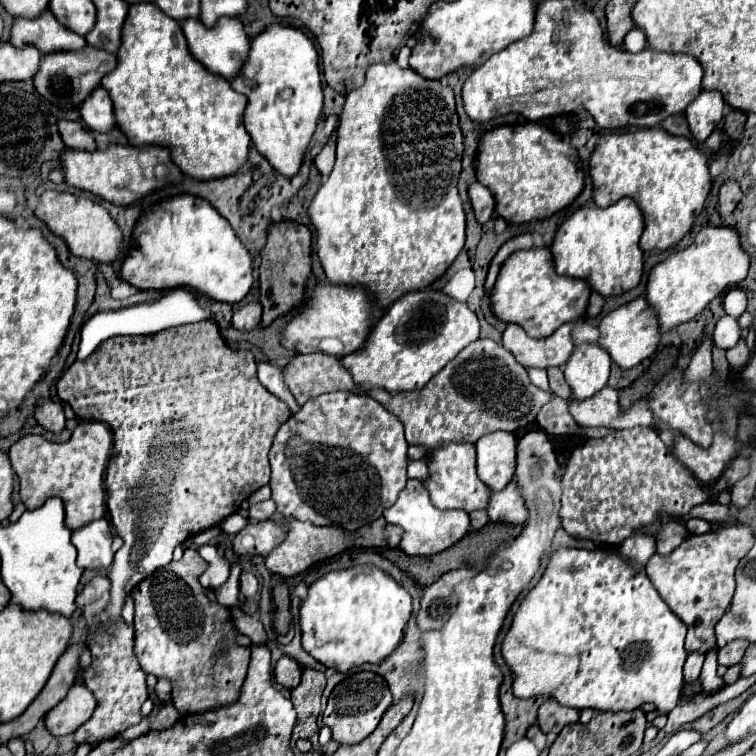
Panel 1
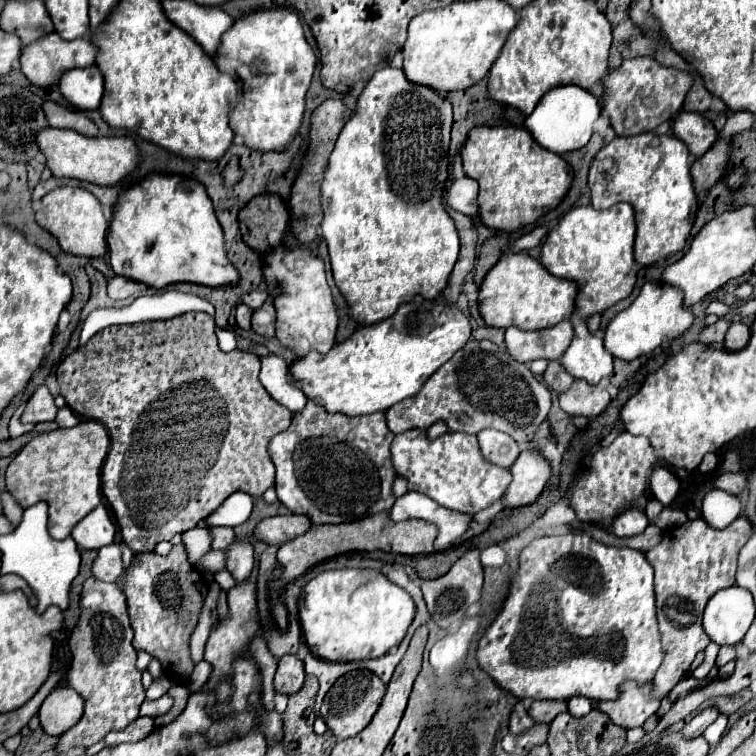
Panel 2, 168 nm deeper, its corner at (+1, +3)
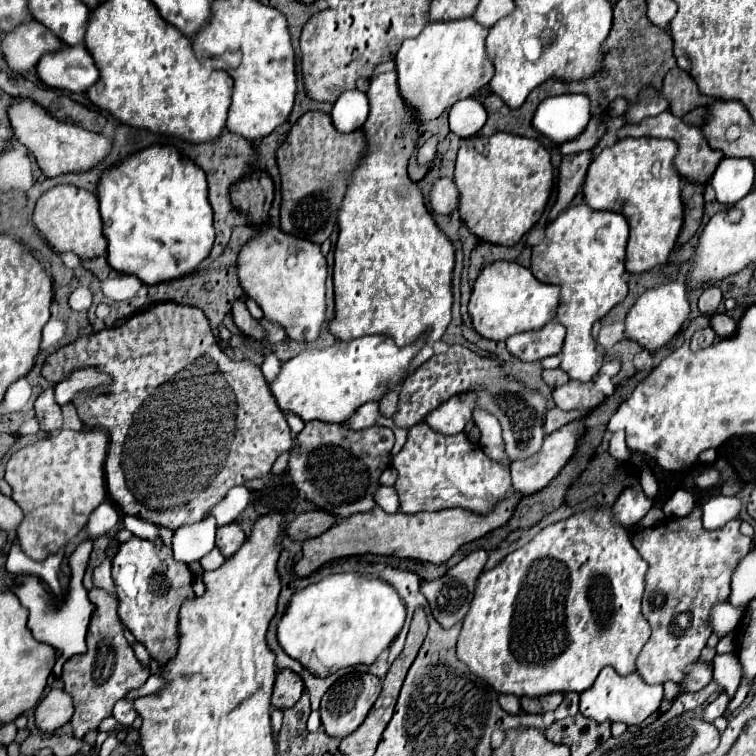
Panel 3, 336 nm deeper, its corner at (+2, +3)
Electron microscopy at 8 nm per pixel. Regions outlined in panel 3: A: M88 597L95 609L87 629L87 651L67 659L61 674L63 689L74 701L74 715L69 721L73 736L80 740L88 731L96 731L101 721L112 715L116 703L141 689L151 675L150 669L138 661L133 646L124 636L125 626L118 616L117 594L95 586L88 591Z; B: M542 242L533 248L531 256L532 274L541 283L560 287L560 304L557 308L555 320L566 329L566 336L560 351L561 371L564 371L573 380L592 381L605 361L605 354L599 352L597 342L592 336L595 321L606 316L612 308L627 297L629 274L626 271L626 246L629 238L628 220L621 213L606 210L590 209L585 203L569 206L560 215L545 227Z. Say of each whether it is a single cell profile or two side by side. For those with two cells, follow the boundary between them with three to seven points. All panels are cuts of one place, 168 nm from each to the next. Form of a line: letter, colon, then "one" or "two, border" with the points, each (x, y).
A: one
B: one

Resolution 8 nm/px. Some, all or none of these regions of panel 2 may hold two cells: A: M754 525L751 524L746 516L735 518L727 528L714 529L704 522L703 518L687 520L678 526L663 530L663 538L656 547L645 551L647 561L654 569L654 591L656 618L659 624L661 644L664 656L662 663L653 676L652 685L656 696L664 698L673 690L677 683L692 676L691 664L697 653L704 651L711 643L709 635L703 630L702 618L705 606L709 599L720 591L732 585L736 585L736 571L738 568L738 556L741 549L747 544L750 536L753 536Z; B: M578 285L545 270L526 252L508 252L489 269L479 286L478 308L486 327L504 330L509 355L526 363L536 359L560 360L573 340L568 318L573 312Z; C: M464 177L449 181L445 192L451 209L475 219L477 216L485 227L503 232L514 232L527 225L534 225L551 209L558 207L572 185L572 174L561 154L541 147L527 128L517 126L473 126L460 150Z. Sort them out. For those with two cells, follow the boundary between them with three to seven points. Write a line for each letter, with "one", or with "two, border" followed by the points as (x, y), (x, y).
A: one
B: two, border (567, 319), (564, 318), (551, 326), (535, 330), (522, 329), (512, 325), (503, 329)
C: two, border (464, 176), (469, 176), (478, 184), (476, 195), (478, 215)

